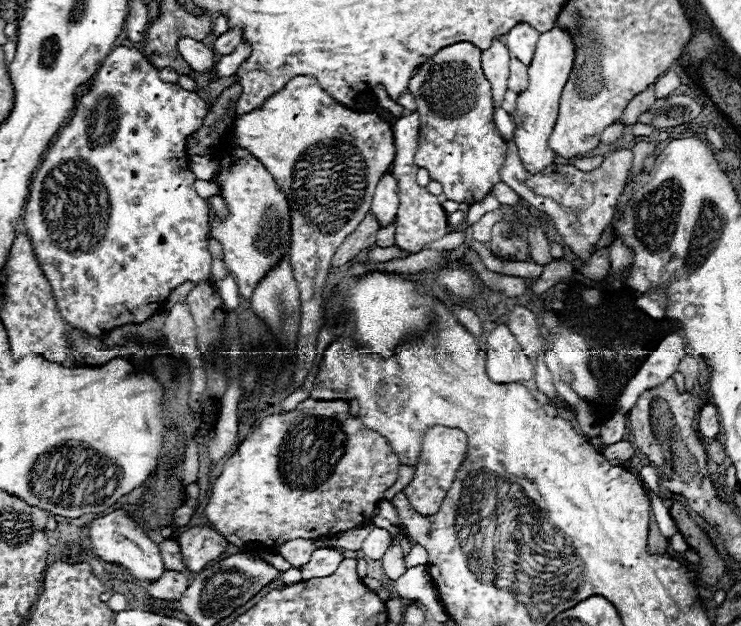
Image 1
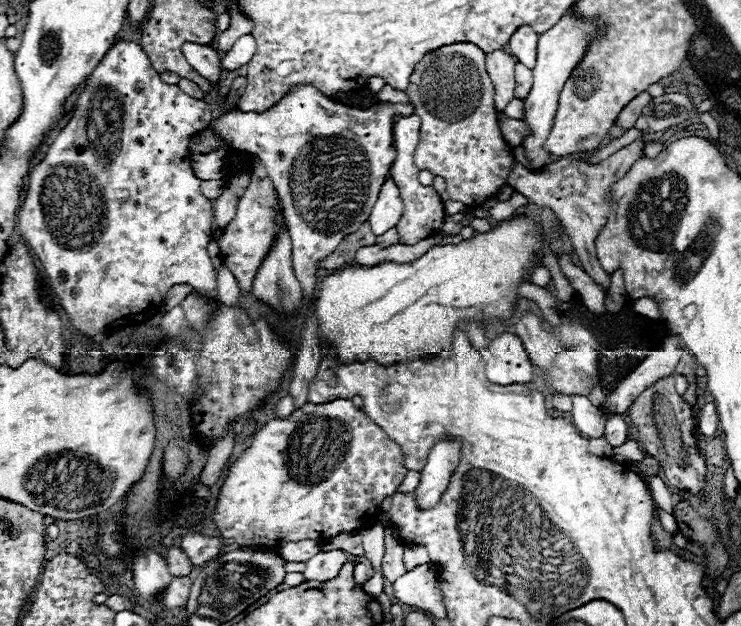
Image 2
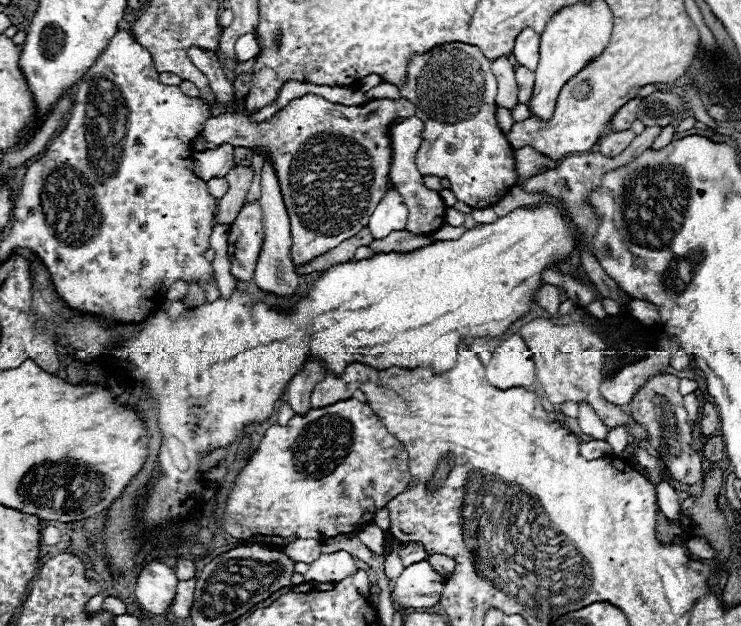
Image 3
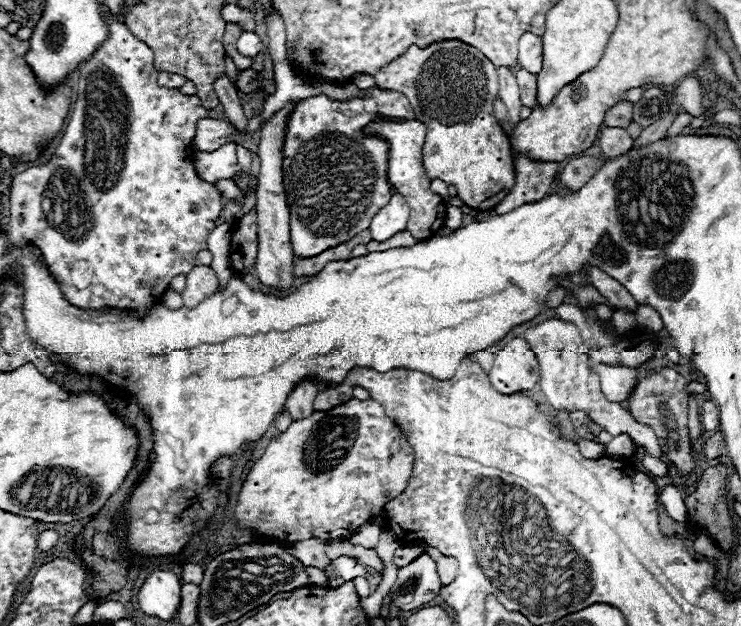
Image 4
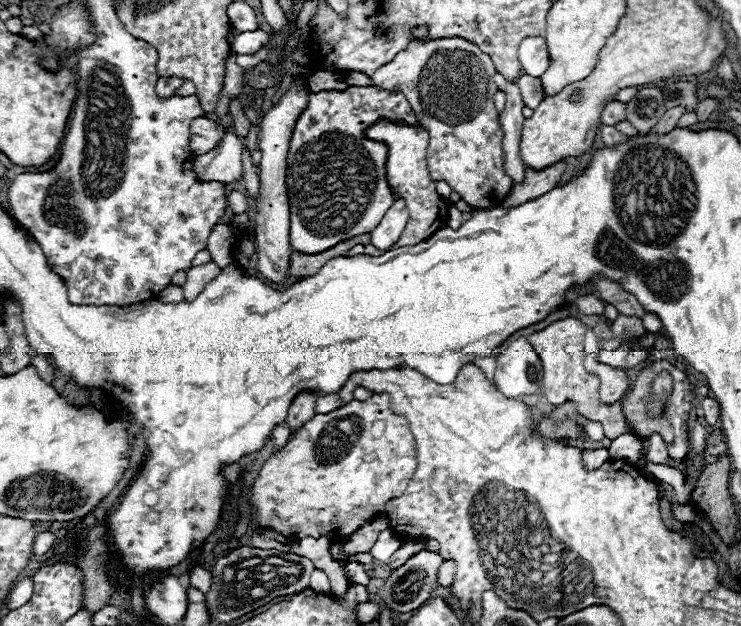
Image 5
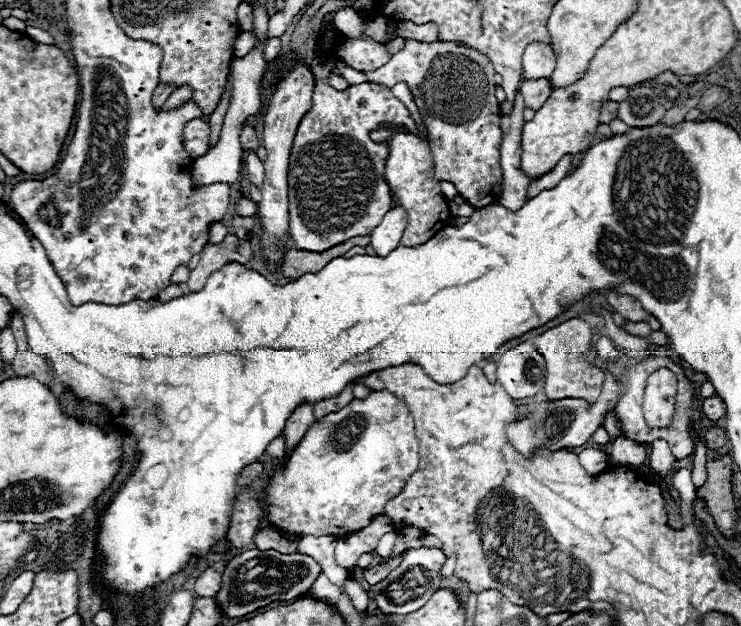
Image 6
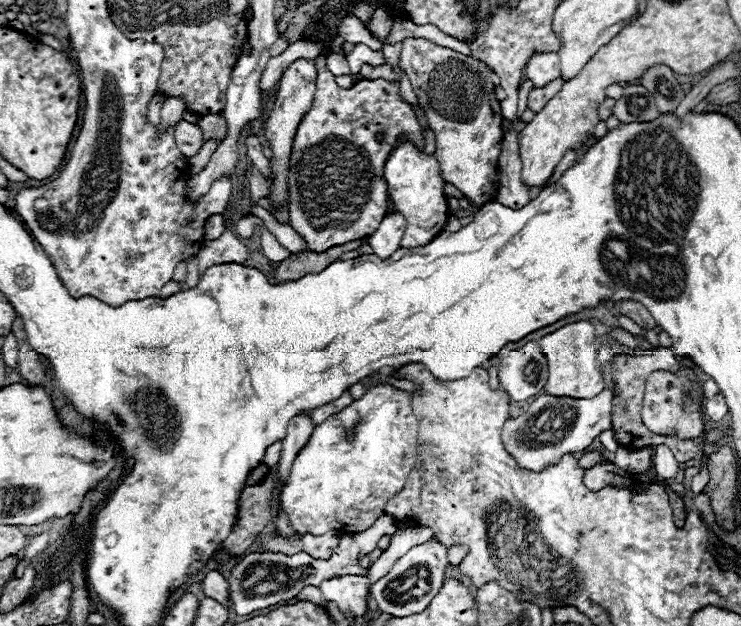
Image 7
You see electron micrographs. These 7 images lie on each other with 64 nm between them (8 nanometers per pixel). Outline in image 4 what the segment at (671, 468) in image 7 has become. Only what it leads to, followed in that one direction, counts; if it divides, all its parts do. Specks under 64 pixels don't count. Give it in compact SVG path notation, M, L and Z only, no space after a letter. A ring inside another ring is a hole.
M556 318L544 320L544 322L536 324L534 328L528 328L522 338L528 342L528 346L538 356L540 386L542 386L542 392L552 408L556 408L556 410L584 410L592 416L592 420L598 426L608 430L612 436L624 432L624 434L632 436L632 440L638 446L646 446L650 456L660 458L662 450L658 446L658 438L656 438L654 430L650 426L636 422L618 402L608 402L604 398L604 394L600 392L598 374L586 366L584 358L578 358L578 356L584 356L586 350L582 344L580 330L572 322L564 322L564 320L556 320Z

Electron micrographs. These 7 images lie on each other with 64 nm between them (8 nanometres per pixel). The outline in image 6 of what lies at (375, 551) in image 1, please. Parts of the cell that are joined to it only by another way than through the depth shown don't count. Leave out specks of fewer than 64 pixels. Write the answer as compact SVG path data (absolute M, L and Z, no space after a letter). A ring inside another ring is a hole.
M384 514L376 516L364 530L358 530L356 534L348 534L346 538L338 540L336 562L340 566L344 566L346 570L352 568L362 554L372 552L376 548L382 534L392 532L392 530L394 530L394 526L388 516L384 516Z

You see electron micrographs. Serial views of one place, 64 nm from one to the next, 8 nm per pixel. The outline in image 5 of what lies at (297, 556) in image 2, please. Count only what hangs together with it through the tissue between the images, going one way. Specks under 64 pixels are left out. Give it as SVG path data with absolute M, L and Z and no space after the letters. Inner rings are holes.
M302 538L290 546L290 552L302 558L308 558L318 570L324 570L330 580L330 588L334 594L344 594L348 588L348 580L344 576L342 564L330 556L332 542L328 538Z

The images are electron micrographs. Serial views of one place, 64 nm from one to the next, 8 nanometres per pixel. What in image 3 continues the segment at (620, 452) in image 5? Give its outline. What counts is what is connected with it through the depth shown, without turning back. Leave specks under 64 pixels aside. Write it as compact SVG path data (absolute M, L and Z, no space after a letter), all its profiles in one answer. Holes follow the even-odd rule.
M616 426L616 428L612 428L612 430L608 432L606 442L612 446L614 452L622 452L622 450L628 446L630 436L628 436L628 432L626 432L624 426Z

